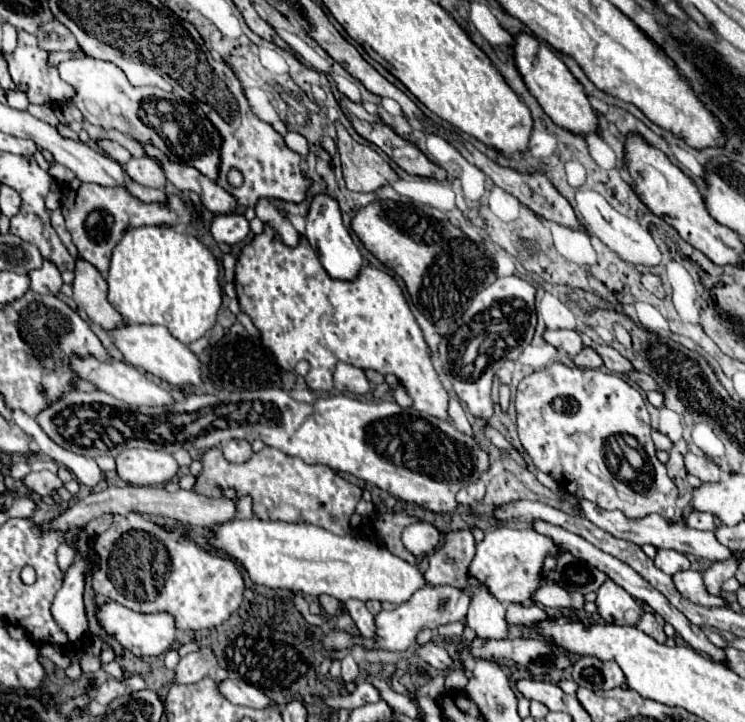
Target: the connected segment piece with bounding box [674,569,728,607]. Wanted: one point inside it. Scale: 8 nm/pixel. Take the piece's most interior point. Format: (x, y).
(689, 583)

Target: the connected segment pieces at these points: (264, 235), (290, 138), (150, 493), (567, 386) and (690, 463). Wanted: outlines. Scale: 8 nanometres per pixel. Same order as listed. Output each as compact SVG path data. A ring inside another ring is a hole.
M264 225L260 235L254 235L248 245L242 247L236 261L236 277L234 277L240 309L250 315L252 323L260 331L262 343L274 353L278 365L286 371L294 371L294 365L304 359L310 363L310 371L306 375L306 383L312 391L326 393L332 389L332 371L338 361L346 361L360 369L374 369L382 375L396 375L404 385L406 393L414 401L414 409L434 415L438 419L448 419L448 393L432 365L430 349L424 341L422 329L416 323L408 301L402 293L398 281L380 271L374 265L362 265L358 275L352 281L332 279L318 261L318 255L310 247L308 239L300 235L296 247L286 247L282 237L270 227Z
M288 131L288 133L284 135L284 141L286 141L286 145L288 145L292 151L300 153L302 157L308 155L308 143L306 143L306 139L304 139L300 133L292 133L292 131Z
M124 485L124 487L106 487L100 493L92 493L84 499L78 499L74 505L66 507L58 517L44 521L40 525L42 531L76 531L78 527L88 525L88 521L104 515L104 513L130 513L130 511L138 511L142 515L162 515L162 517L170 517L176 521L182 521L186 525L194 525L194 527L206 527L214 521L226 521L232 519L234 515L234 501L230 499L208 499L202 497L194 491L184 491L178 489L176 493L168 493L162 485L154 485L154 487L136 487L136 485Z
M554 363L542 371L524 377L516 391L518 435L534 467L550 475L566 491L596 503L602 509L620 509L630 519L642 519L650 513L666 517L666 509L672 509L676 517L670 523L680 523L682 509L676 507L678 487L666 473L656 457L656 447L650 437L650 415L646 411L640 391L630 387L620 375L604 373L600 369L568 367ZM568 403L568 407L564 407ZM572 409L578 409L572 413ZM612 435L634 435L646 449L654 477L646 491L638 493L628 481L616 477L606 461L606 439Z
M688 453L684 457L684 463L686 463L688 473L690 475L696 475L702 483L716 483L716 481L720 481L722 471L720 471L720 467L712 459L708 459L704 455L698 457L694 453Z

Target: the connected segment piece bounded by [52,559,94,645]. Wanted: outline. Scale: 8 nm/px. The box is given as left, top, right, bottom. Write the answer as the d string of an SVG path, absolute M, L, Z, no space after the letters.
M90 559L74 561L72 567L66 571L62 589L56 593L52 603L52 617L58 627L68 635L70 645L82 643L84 637L90 635L86 611L84 611L84 571L90 571L94 563Z

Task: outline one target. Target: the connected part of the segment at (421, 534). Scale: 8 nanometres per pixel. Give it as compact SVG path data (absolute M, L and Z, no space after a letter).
M414 523L404 527L402 541L408 551L412 551L416 557L426 557L434 553L434 549L440 543L440 531L430 523Z

